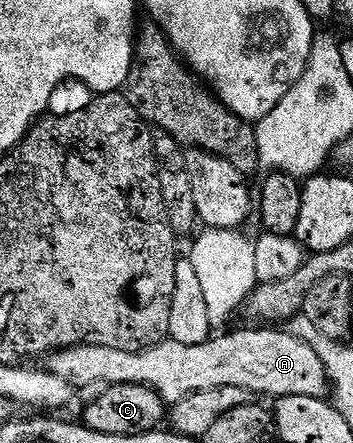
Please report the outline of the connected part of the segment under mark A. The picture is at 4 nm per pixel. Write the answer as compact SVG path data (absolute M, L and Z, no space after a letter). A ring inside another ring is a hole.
M261 329L265 331L233 331L230 335L211 337L199 345L183 345L166 338L139 351L111 349L103 345L63 347L48 356L47 370L72 385L87 381L114 383L144 383L160 393L166 404L177 403L199 389L215 389L235 385L250 393L262 391L265 395L280 397L299 395L325 399L331 384L324 371L323 362L311 345L288 330Z

